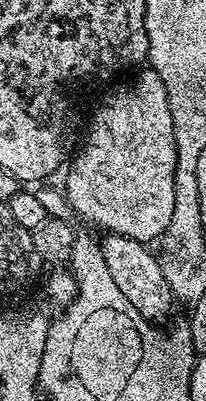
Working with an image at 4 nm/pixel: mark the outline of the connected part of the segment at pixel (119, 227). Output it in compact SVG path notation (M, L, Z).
M151 70L139 72L133 80L118 85L112 97L93 116L91 113L90 127L67 165L68 181L64 184L64 192L68 195L69 206L94 227L108 228L104 230L114 236L153 242L173 227L176 215L174 118L160 75Z

